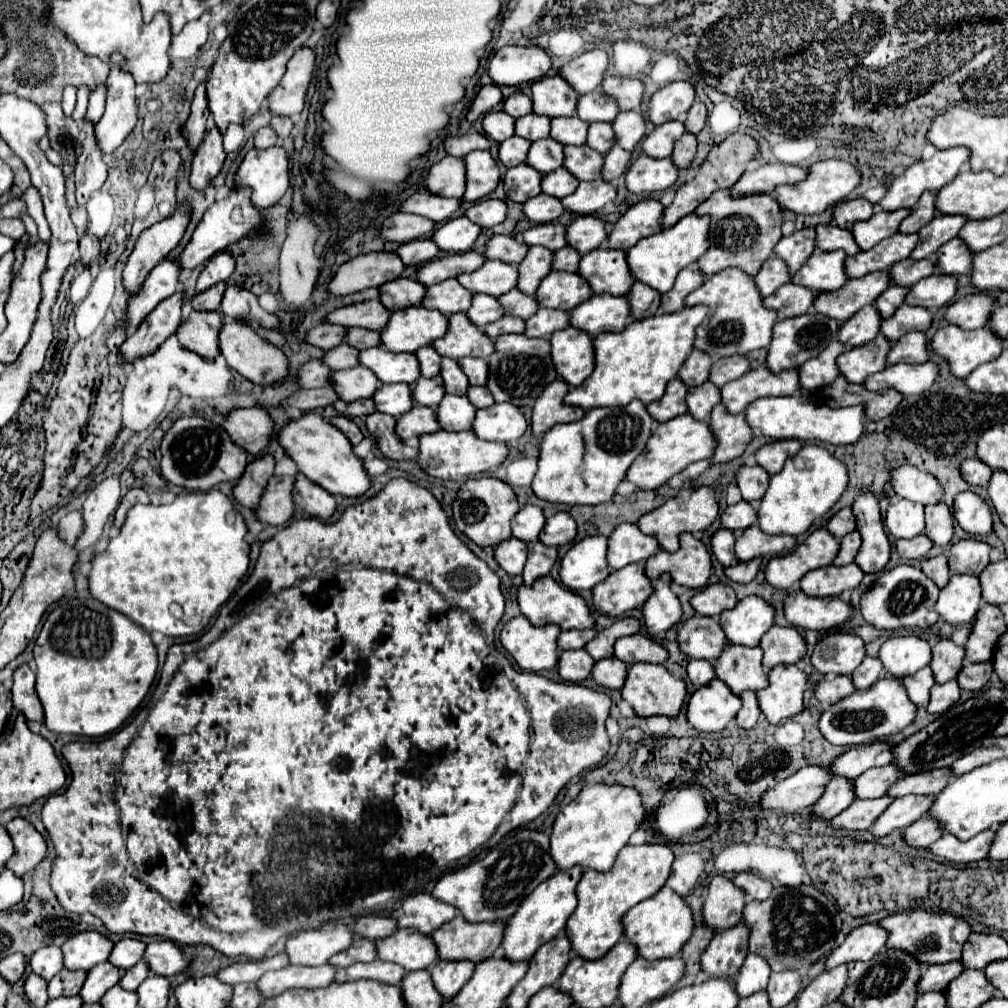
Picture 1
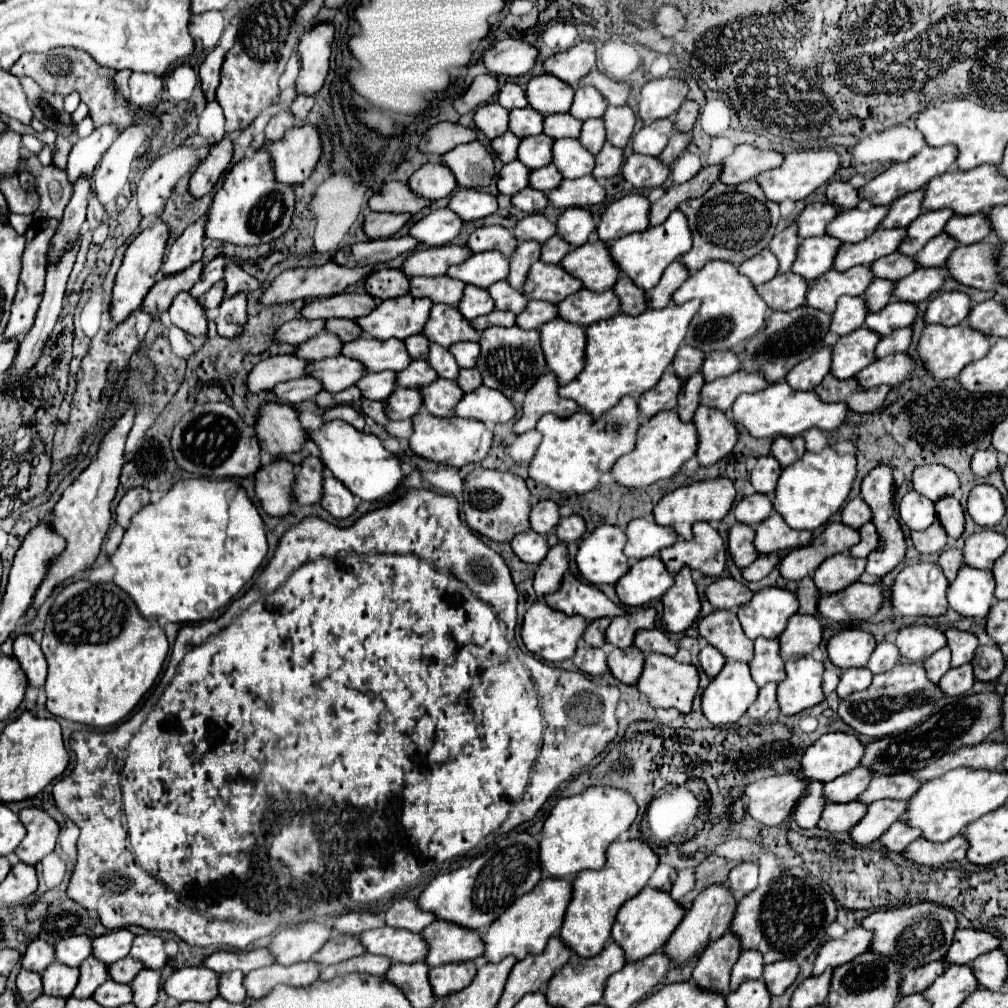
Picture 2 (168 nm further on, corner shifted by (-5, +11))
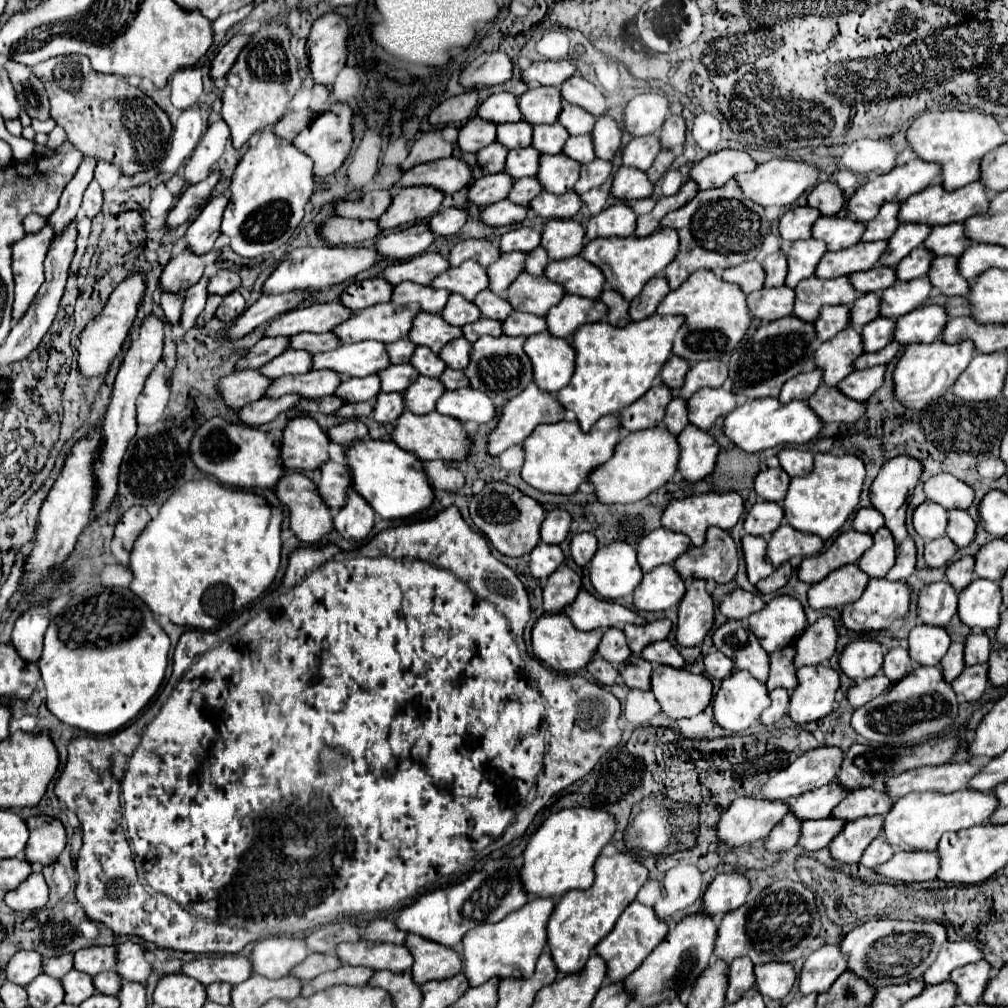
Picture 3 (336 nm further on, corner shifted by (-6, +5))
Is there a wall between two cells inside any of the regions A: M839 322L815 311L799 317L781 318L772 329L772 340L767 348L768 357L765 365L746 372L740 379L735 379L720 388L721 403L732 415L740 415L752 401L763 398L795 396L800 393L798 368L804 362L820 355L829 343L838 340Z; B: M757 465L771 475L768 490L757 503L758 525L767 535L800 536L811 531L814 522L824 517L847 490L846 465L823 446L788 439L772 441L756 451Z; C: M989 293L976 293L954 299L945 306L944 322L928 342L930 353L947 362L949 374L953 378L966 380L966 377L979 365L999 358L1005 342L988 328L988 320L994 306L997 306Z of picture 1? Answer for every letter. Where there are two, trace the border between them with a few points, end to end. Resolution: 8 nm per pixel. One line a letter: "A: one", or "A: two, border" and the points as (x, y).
A: two, border (765, 363), (766, 367), (772, 372), (778, 373), (785, 369), (796, 370)
B: two, border (804, 443), (783, 464), (781, 469), (771, 476)
C: two, border (943, 323), (955, 325), (961, 329), (986, 326)

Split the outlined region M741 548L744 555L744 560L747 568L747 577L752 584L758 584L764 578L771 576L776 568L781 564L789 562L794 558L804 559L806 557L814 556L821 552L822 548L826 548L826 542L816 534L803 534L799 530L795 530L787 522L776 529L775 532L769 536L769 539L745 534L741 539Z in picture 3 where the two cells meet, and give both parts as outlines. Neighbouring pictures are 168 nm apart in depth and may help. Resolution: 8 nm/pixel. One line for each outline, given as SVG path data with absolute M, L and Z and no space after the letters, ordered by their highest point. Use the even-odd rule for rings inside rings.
M787 522L776 529L767 541L767 559L775 568L794 558L814 556L826 548L826 542L816 534L803 534Z
M745 534L741 539L741 548L747 568L747 577L752 584L758 584L771 576L776 568L767 559L767 539Z

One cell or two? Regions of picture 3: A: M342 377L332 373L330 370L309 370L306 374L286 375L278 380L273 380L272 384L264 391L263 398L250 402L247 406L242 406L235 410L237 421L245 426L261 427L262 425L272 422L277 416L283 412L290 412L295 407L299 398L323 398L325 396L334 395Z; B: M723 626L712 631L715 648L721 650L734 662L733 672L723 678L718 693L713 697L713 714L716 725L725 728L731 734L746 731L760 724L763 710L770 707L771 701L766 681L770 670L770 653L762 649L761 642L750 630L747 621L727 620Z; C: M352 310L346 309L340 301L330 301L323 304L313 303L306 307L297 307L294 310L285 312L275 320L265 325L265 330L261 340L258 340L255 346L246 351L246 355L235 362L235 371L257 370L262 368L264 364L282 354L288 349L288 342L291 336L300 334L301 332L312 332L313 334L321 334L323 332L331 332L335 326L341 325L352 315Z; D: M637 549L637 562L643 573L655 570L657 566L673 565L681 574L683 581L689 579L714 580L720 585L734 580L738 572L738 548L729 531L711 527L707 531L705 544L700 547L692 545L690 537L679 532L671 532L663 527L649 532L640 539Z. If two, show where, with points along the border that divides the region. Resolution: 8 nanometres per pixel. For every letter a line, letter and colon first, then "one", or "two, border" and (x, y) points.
A: two, border (300, 396), (296, 393), (285, 393), (277, 398), (263, 397)
B: two, border (735, 669), (746, 670), (764, 685)
C: two, border (263, 337), (284, 335), (288, 338)
D: two, border (691, 544), (673, 562), (673, 565)

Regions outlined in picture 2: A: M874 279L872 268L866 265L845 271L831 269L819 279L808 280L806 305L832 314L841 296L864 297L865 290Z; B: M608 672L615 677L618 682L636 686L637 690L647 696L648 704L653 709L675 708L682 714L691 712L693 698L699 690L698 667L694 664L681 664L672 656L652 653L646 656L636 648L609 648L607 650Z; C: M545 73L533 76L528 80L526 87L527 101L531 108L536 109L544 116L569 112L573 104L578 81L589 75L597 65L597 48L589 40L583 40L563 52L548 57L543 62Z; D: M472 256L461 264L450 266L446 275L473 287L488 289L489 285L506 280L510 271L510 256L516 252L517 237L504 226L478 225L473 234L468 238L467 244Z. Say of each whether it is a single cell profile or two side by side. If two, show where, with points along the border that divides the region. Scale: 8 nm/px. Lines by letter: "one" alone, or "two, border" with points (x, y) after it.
A: one
B: two, border (645, 656), (643, 667), (634, 684)
C: two, border (545, 73), (548, 72), (560, 77), (574, 87)
D: two, border (472, 253), (489, 249), (498, 250), (509, 258)

